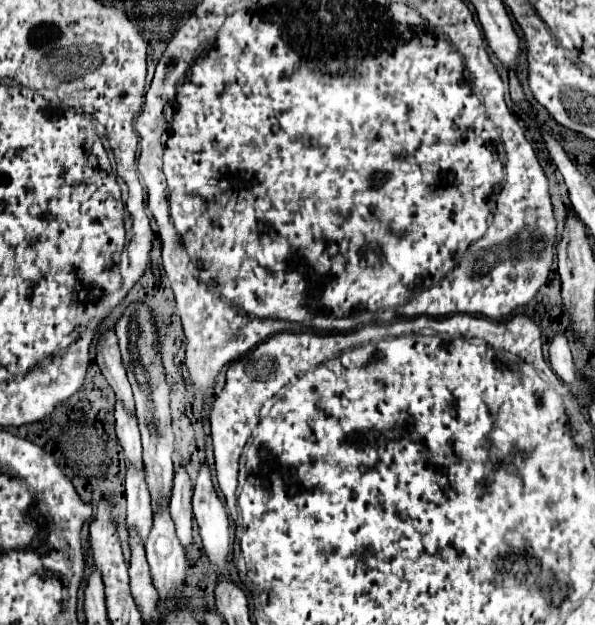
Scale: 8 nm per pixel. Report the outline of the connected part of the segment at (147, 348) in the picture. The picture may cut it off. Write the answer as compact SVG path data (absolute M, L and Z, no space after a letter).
M132 305L124 311L124 315L116 323L116 337L122 351L122 363L128 373L128 381L136 399L136 415L142 433L144 447L144 469L146 469L146 485L152 497L152 511L162 511L172 497L172 481L174 481L174 435L170 429L170 409L168 409L168 393L170 387L166 383L166 373L162 367L162 359L158 353L158 335L152 321L152 315L142 305Z

